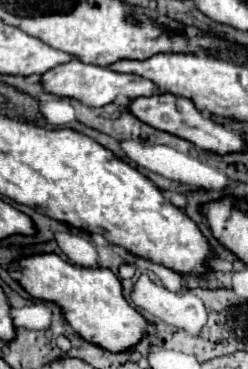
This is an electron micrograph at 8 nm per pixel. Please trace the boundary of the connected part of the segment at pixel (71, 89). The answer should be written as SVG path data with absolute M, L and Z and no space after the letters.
M78 58L70 60L68 64L60 64L52 70L48 70L42 76L42 86L46 92L54 94L54 96L68 96L68 98L76 98L82 104L92 104L92 106L104 106L114 102L116 96L126 96L130 100L140 98L140 96L154 96L158 94L158 86L152 80L146 80L138 74L122 74L122 72L114 72L110 68L102 68L96 64L84 64Z

